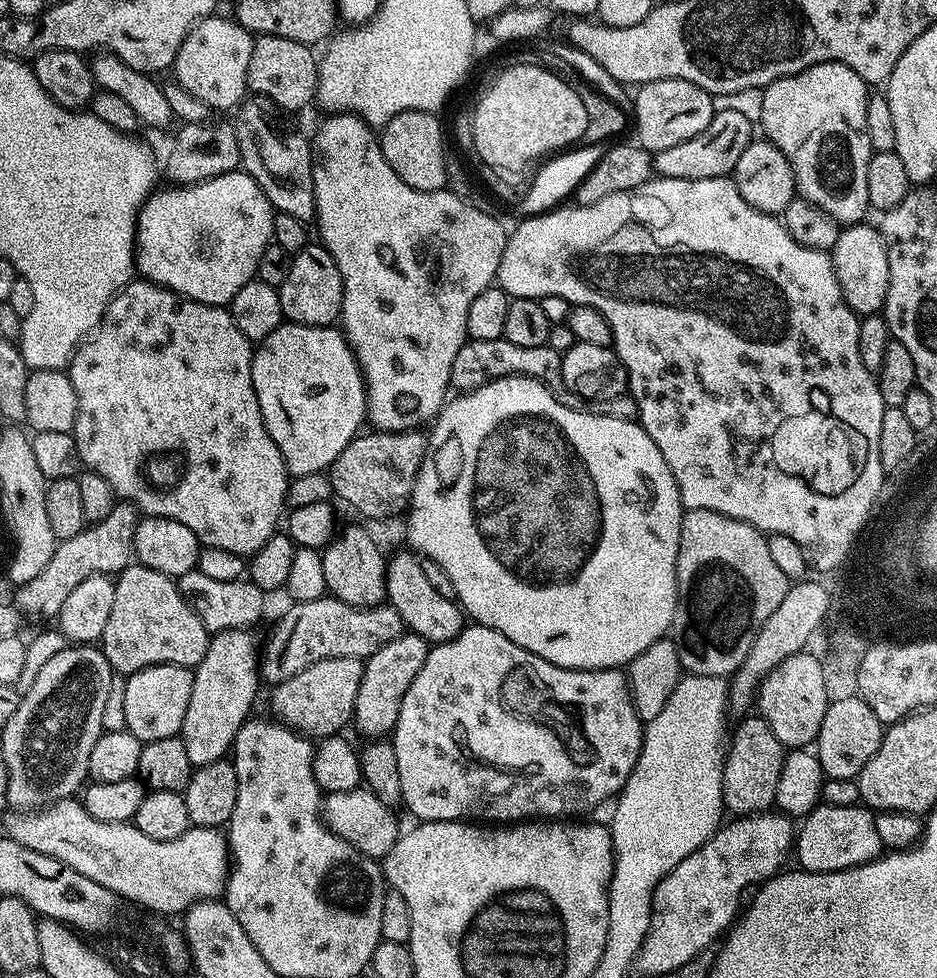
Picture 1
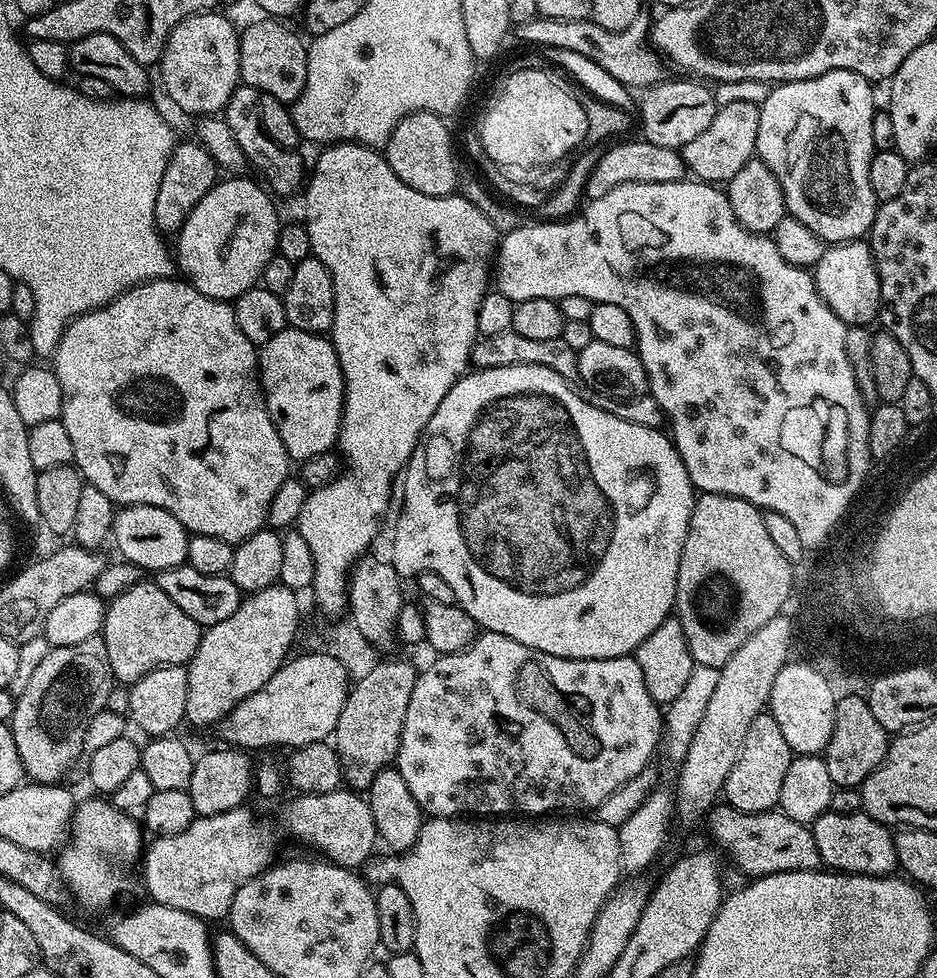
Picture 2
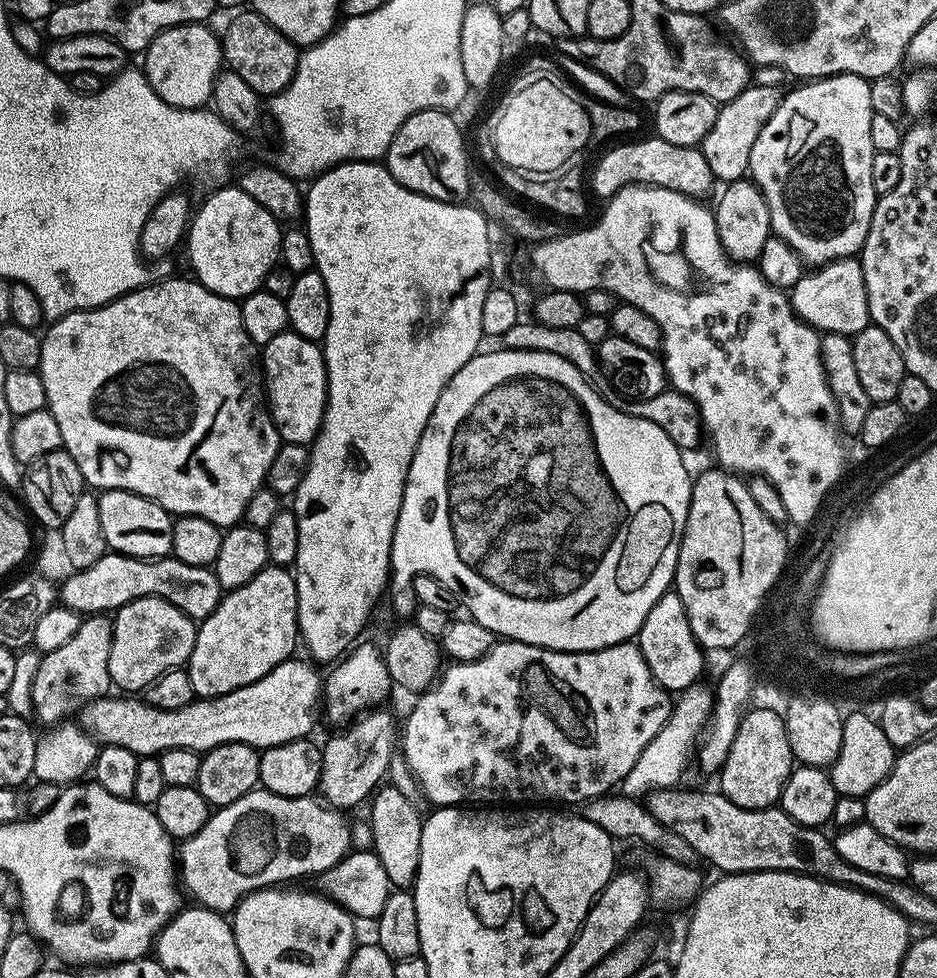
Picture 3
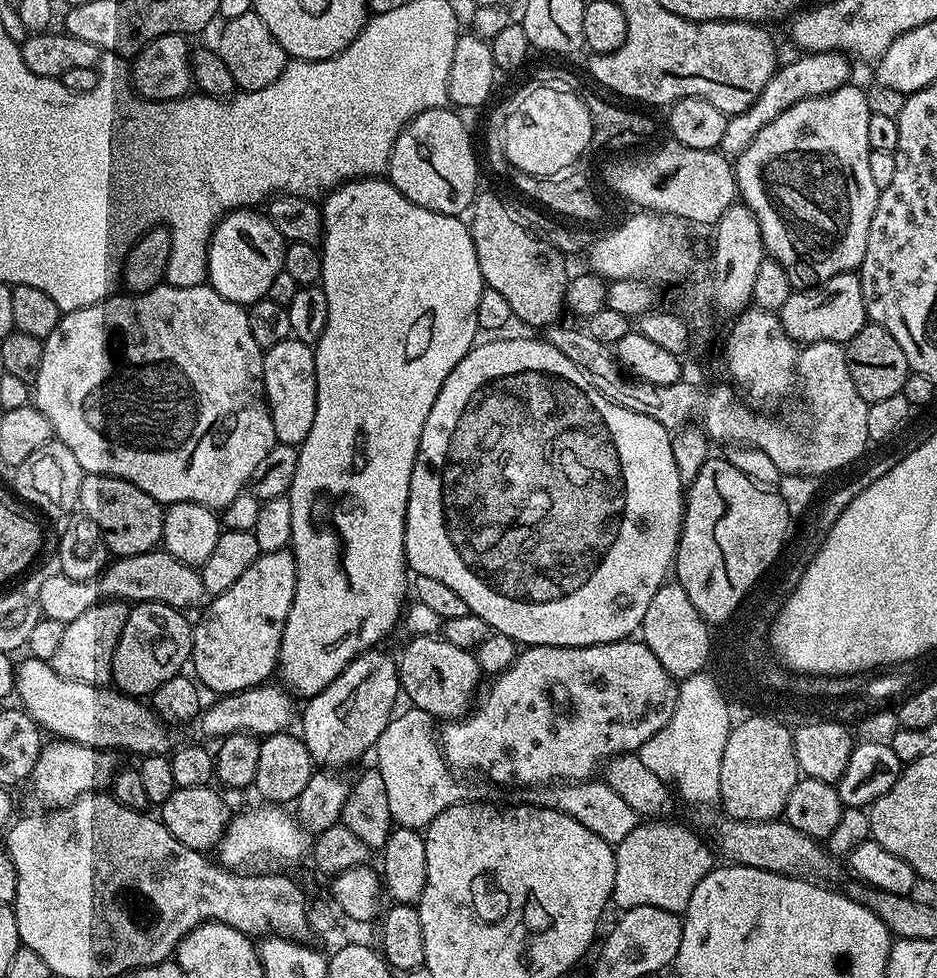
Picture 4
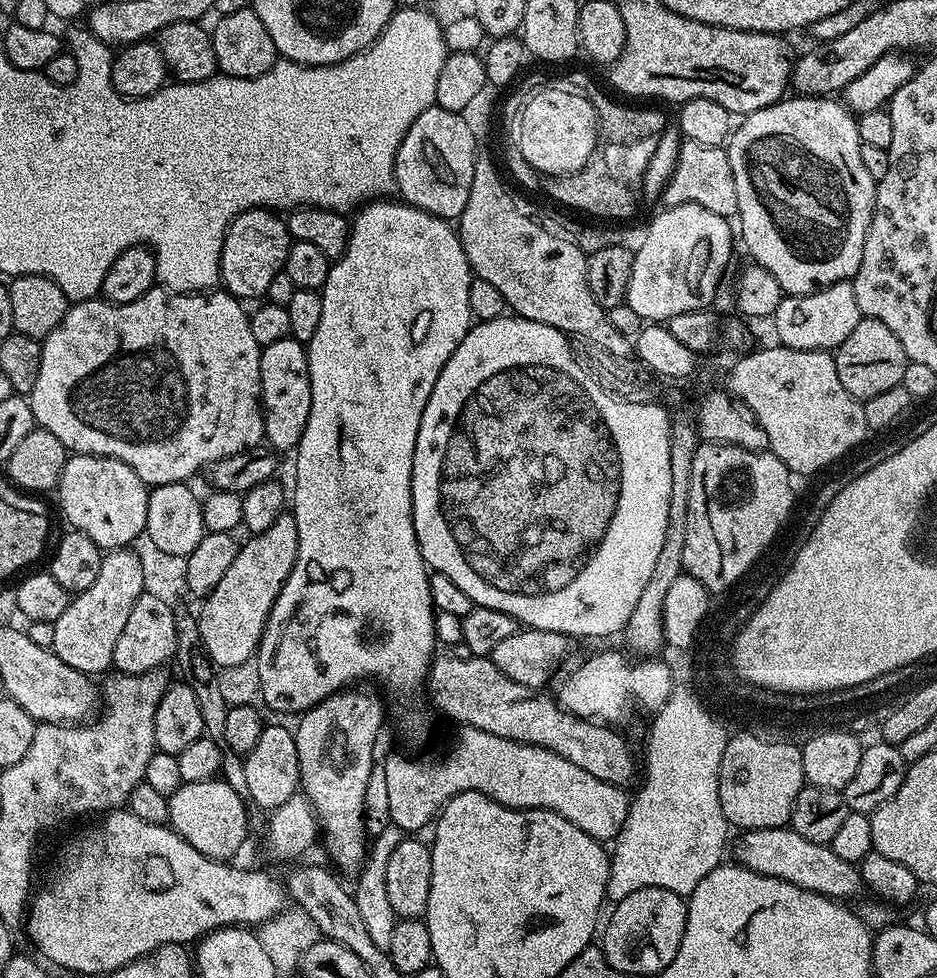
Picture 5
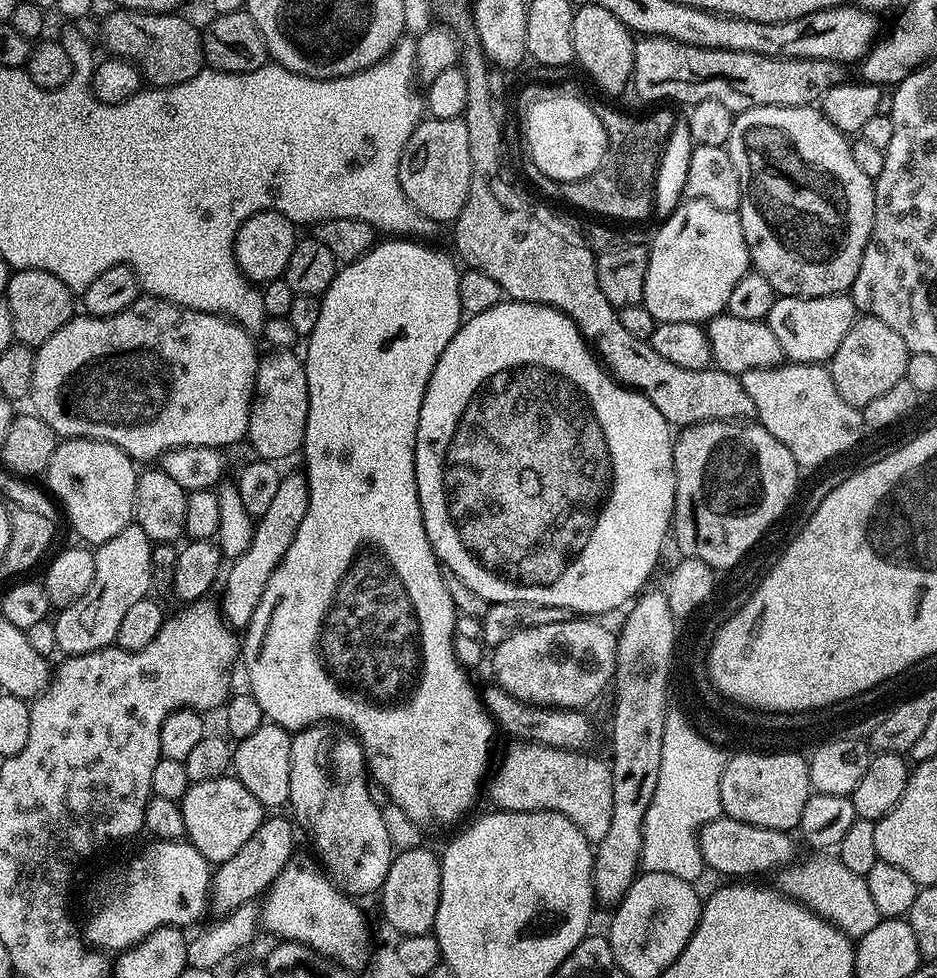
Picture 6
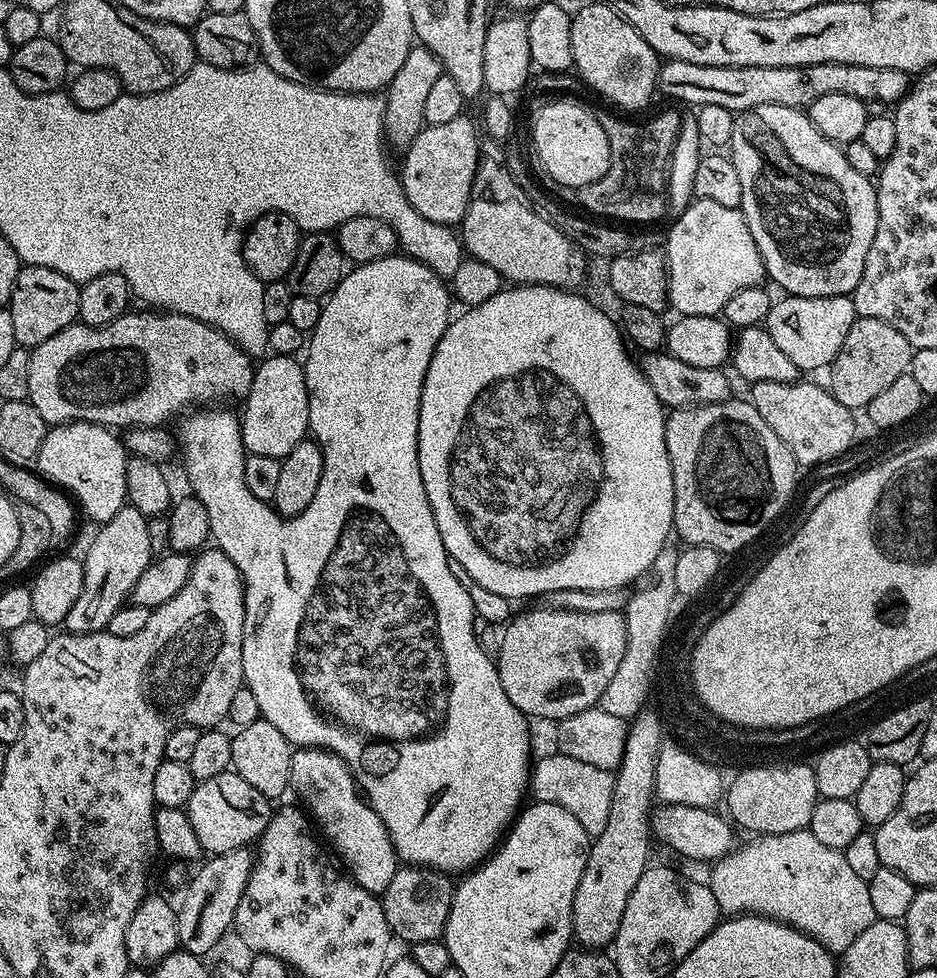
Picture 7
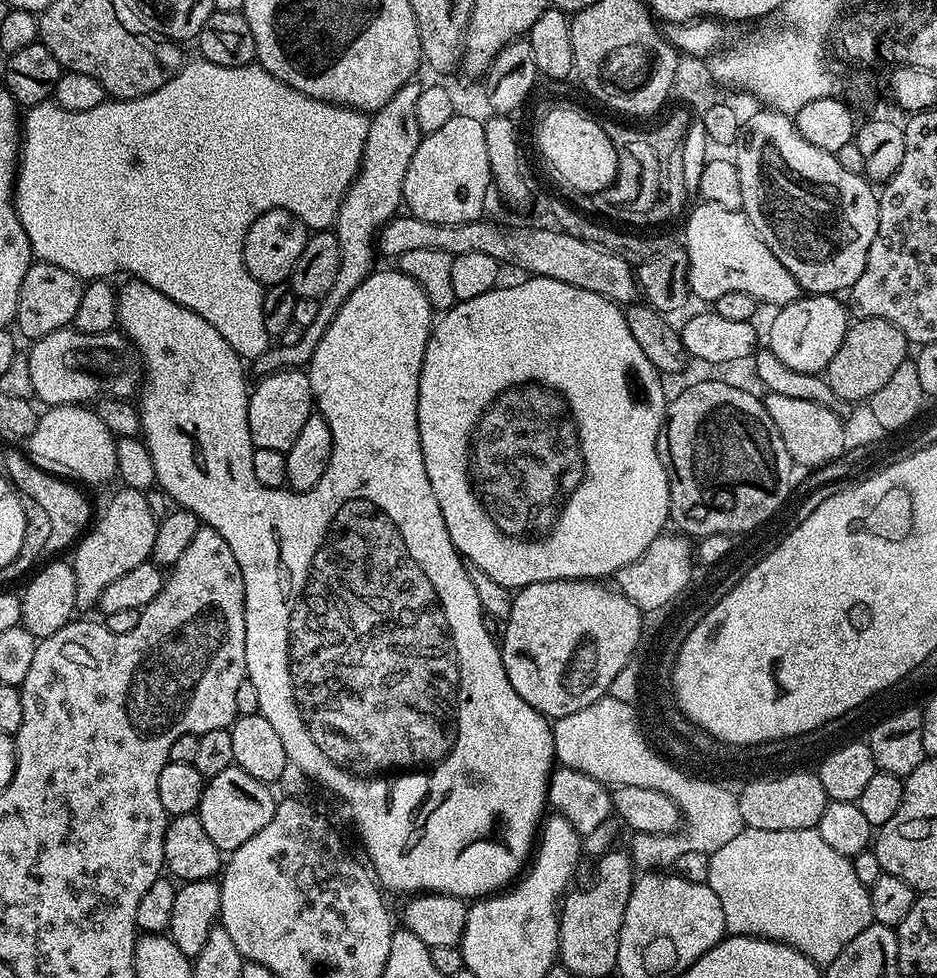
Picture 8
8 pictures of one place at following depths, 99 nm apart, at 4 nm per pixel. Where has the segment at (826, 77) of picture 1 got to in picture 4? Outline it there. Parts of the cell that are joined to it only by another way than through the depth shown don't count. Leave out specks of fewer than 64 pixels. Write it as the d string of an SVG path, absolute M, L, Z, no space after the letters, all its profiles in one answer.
M849 82L843 88L834 90L830 94L815 96L790 106L790 110L778 114L778 118L774 118L774 122L770 122L762 130L758 130L758 134L746 146L743 154L735 157L734 160L738 196L747 208L754 210L754 214L758 218L758 226L762 230L762 242L764 243L765 253L771 259L777 260L786 270L790 282L800 288L810 288L826 282L843 272L859 269L862 258L866 254L866 238L870 238L870 222L874 218L874 210L878 206L881 189L878 186L874 186L874 177L870 175L872 147L870 146L868 126L870 126L873 109L871 107L868 108L868 100L864 97L863 90L855 88L854 85L855 83Z

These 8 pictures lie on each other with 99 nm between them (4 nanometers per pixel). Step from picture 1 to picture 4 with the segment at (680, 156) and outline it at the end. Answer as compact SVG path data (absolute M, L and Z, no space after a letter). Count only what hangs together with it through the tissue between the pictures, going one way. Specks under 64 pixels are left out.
M804 52L797 60L792 60L789 64L781 63L777 67L776 73L770 78L770 82L766 82L766 86L762 86L762 92L758 94L758 98L754 98L752 105L746 110L734 112L728 116L726 130L720 139L719 151L729 158L742 155L746 146L758 134L758 130L762 130L767 124L774 122L774 118L778 118L778 114L782 114L786 110L790 110L790 106L815 96L825 96L834 90L843 88L853 79L851 62L853 63L843 52Z

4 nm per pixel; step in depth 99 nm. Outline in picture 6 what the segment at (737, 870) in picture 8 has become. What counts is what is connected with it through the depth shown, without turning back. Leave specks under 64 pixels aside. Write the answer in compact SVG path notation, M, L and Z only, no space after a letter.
M812 854L808 864L799 864L779 869L778 888L784 895L799 900L817 916L828 920L835 928L841 928L850 938L870 934L870 930L880 924L882 917L878 906L874 906L870 886L866 886L864 877L853 874L847 866L842 866L835 855Z

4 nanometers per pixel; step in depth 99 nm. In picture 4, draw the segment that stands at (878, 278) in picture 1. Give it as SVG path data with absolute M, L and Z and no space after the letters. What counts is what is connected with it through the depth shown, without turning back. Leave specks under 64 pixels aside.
M855 271L843 272L810 288L793 290L790 298L786 298L786 302L780 307L778 315L788 337L804 346L814 342L834 342L841 346L847 345L848 340L854 338L854 334L858 334L858 330L862 330L864 324L869 323L866 306L862 302L860 278Z

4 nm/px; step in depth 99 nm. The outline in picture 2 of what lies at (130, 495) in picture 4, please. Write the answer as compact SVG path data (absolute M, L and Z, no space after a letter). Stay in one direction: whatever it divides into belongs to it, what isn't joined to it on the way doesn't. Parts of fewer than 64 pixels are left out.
M130 504L121 507L114 518L111 539L116 540L116 548L123 559L145 573L155 574L162 570L170 570L174 566L185 563L188 559L188 529L166 510L158 506Z

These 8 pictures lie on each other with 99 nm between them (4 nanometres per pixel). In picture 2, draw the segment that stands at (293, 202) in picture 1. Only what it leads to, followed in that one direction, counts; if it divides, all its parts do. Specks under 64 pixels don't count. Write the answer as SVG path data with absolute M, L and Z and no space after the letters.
M241 82L237 84L234 94L230 94L230 102L226 102L222 113L223 118L230 126L230 134L234 134L234 142L242 146L242 154L246 154L249 165L253 169L257 168L268 179L267 191L277 197L292 196L296 191L297 195L306 180L306 164L304 168L304 160L298 153L287 152L282 145L275 144L268 137L268 132L260 121L260 100L262 101L261 93Z

